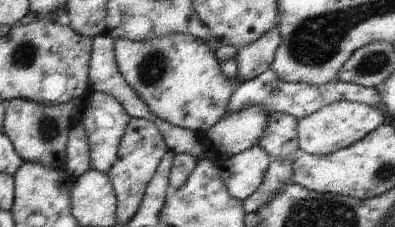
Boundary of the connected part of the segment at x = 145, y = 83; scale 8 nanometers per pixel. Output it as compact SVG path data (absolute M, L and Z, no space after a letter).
M168 34L142 42L115 38L114 56L120 74L134 90L136 96L148 106L152 114L156 114L162 121L200 135L220 122L220 119L226 114L230 96L240 85L238 78L224 76L214 50L210 49L206 42L192 38L190 34Z

